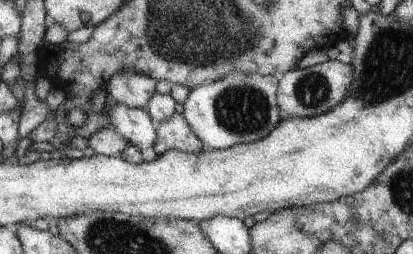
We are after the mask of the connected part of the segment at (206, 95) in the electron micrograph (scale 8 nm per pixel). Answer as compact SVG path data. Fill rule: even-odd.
M235 71L219 79L197 85L183 103L183 117L207 150L227 149L248 144L270 135L281 123L282 110L277 102L279 78L263 73Z

